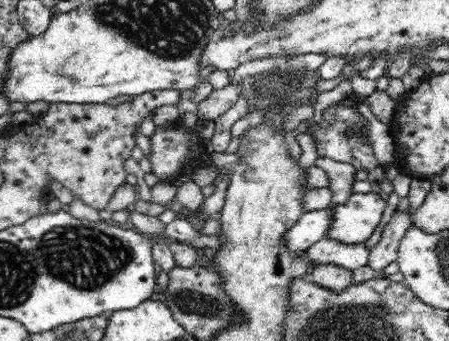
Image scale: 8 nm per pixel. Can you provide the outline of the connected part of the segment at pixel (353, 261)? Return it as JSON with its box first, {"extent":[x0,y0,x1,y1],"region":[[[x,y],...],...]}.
{"extent":[302,238,370,271],"region":[[[326,238],[306,248],[302,255],[313,266],[334,264],[353,271],[360,266],[368,265],[370,249],[366,247],[366,241],[346,244],[336,239]]]}

